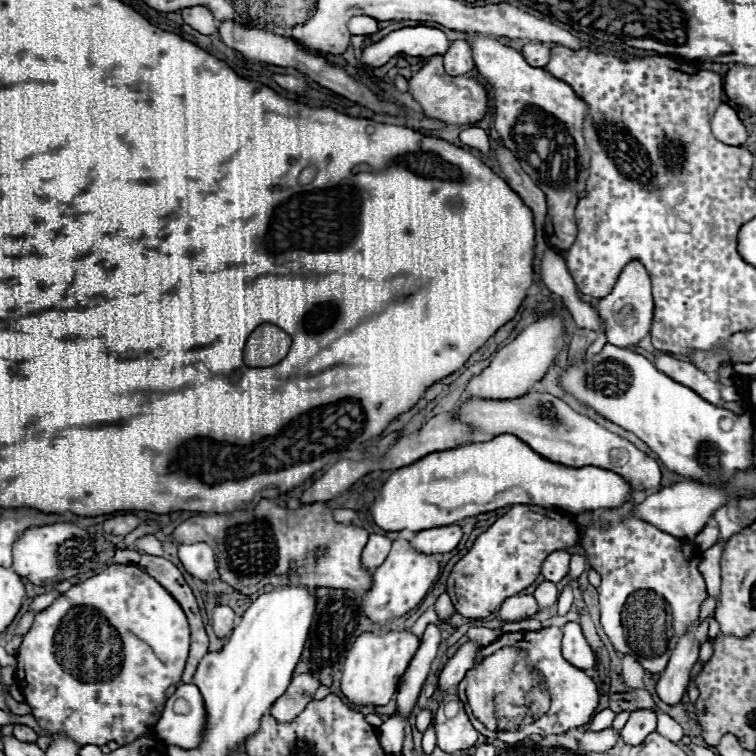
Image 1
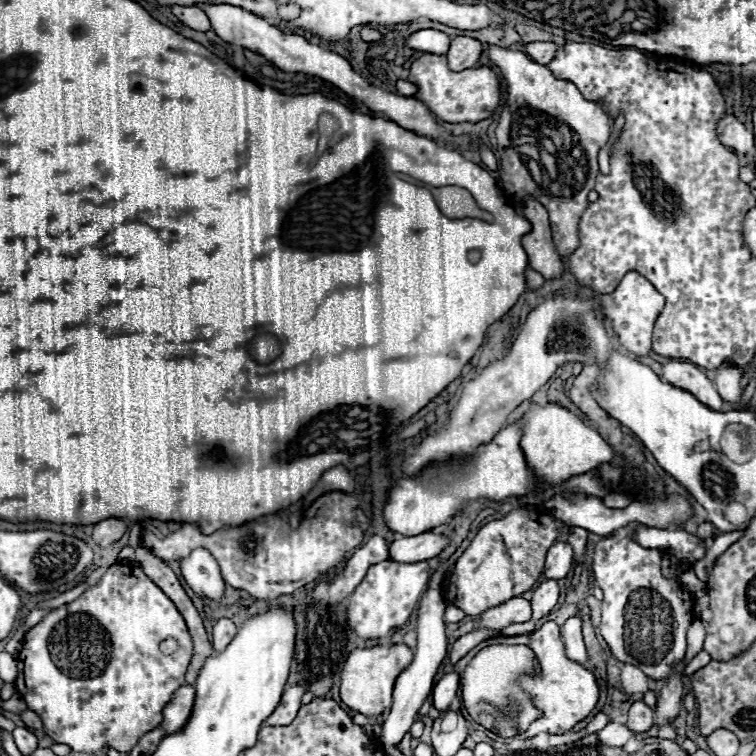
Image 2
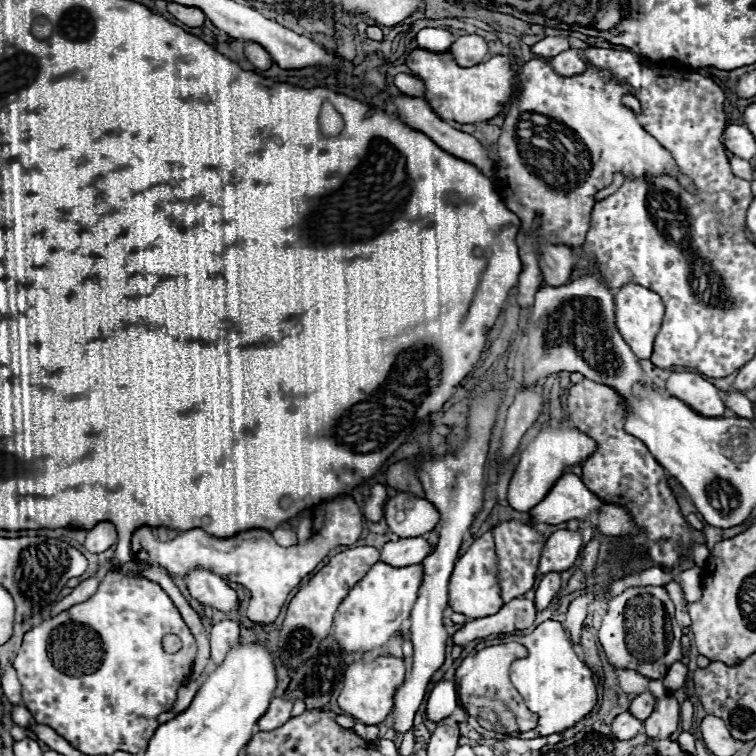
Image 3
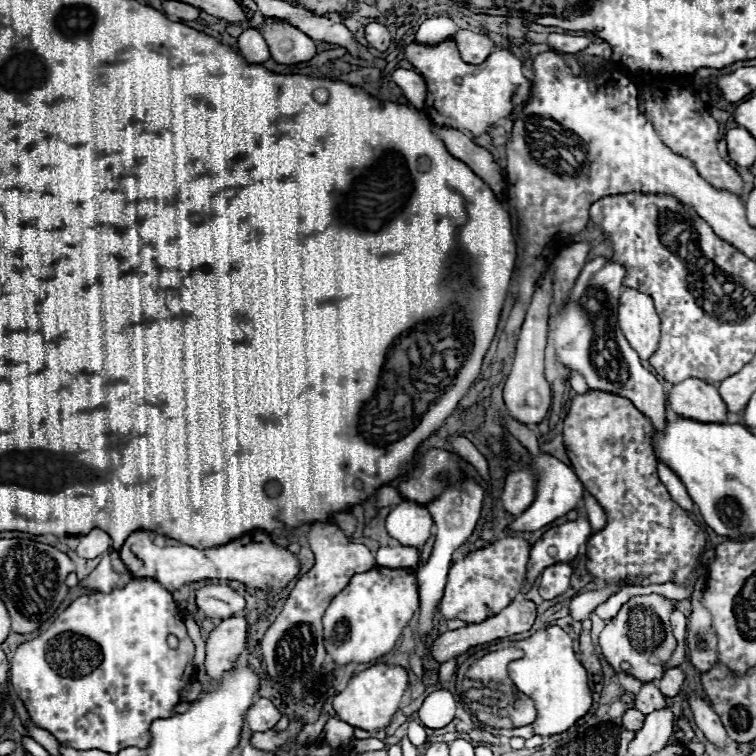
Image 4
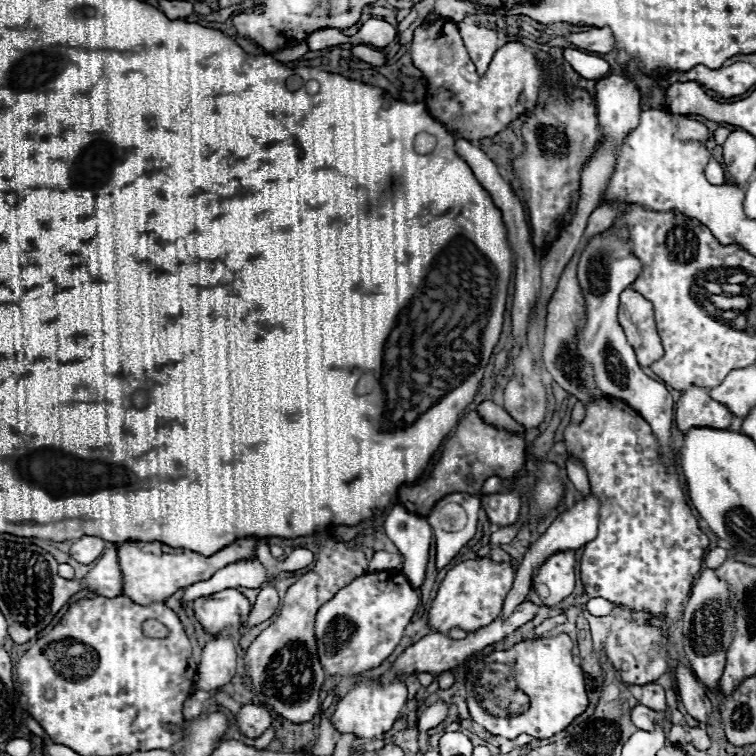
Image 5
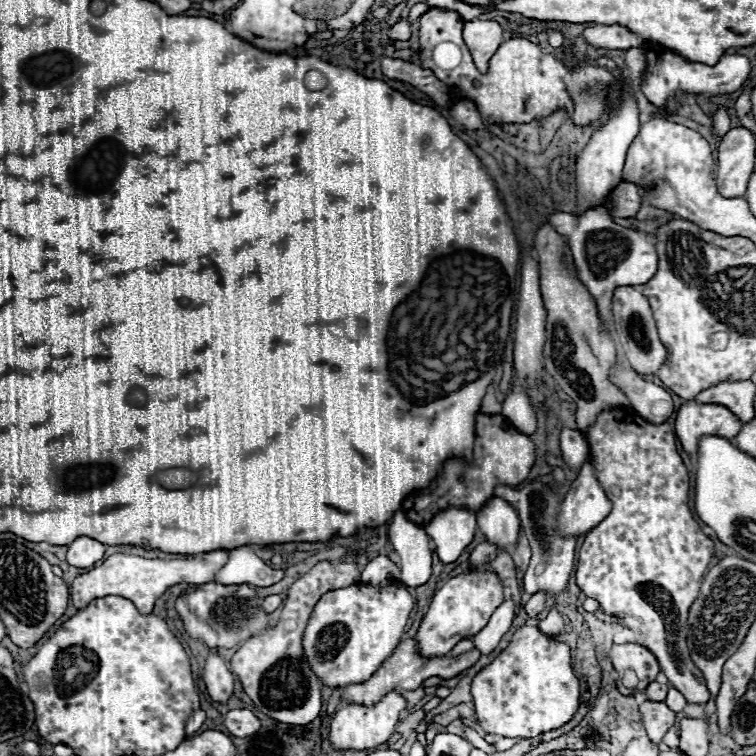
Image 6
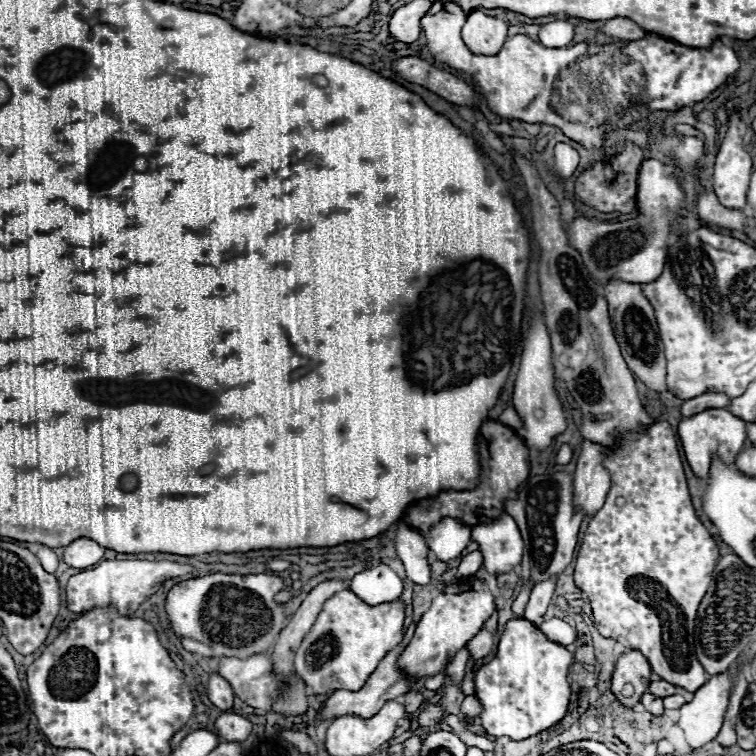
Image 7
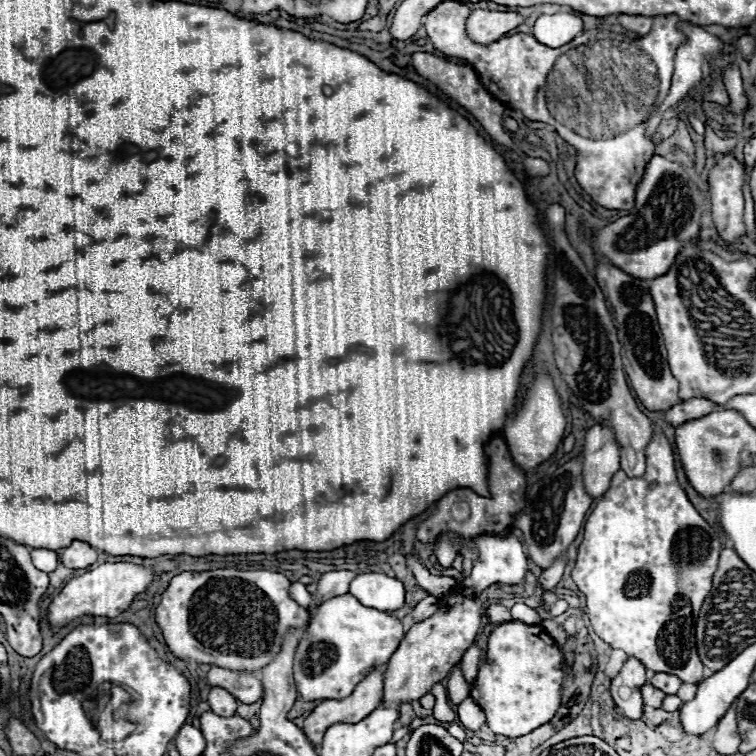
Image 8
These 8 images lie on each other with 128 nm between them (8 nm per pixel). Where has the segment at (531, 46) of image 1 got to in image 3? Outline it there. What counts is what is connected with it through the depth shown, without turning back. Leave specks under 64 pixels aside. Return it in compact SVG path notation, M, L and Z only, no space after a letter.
M546 36L544 40L536 42L532 46L532 52L540 58L552 58L554 54L560 54L562 50L568 50L570 44L566 38L558 38L558 36Z

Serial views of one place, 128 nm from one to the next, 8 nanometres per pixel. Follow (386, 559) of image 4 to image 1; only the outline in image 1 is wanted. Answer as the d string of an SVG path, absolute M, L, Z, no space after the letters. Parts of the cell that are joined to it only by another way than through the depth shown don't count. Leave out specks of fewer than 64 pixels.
M450 524L450 526L422 530L410 542L416 550L424 554L444 554L444 552L452 552L458 546L458 542L462 540L462 534L464 532L458 524Z

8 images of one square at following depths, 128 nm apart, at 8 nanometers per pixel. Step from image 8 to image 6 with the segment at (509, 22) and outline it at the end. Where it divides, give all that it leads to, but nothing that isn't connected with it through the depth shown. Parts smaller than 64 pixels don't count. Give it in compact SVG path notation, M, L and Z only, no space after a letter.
M470 20L464 24L464 42L474 58L476 68L486 74L490 58L502 44L502 28L494 20Z

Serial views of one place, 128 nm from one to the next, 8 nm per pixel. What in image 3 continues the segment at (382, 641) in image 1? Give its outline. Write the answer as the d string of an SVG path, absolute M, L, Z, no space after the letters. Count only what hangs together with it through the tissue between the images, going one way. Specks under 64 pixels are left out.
M378 656L374 660L354 660L348 670L344 672L344 688L338 696L338 706L354 716L358 722L368 724L368 726L376 726L380 724L390 712L392 712L392 698L396 688L404 682L404 674L406 674L406 666L404 666L404 658L396 658L396 656Z

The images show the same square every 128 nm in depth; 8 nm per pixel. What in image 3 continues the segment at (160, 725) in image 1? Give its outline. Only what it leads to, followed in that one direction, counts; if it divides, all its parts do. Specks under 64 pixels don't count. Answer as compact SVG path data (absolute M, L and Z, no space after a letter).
M186 682L180 690L178 690L178 698L176 698L176 702L174 702L174 708L172 708L172 712L174 714L180 714L180 712L184 712L188 706L190 706L190 702L192 702L192 698L194 698L194 694L198 692L198 682Z

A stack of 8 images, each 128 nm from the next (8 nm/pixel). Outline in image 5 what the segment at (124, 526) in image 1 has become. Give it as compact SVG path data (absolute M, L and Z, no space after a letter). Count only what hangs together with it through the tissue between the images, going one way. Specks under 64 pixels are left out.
M82 536L72 544L70 556L80 564L90 564L104 554L104 548L106 548L106 540L96 536Z

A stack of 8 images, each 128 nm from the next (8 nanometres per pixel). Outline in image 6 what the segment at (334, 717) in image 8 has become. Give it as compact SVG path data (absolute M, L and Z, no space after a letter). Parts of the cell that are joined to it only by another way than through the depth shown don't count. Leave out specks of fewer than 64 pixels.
M410 638L410 640L404 640L404 642L398 644L396 652L372 674L372 678L368 678L368 680L362 682L362 684L352 684L352 686L348 686L342 698L344 698L346 702L362 702L362 704L366 704L366 706L372 706L374 702L378 702L378 698L386 696L390 690L416 690L416 688L422 686L422 682L424 682L426 678L430 678L430 676L440 676L440 678L444 678L444 680L454 678L454 676L458 676L462 670L474 666L480 656L482 656L482 654L480 654L476 648L472 648L470 652L464 652L464 654L460 654L460 656L450 656L450 654L446 654L446 656L426 658L426 656L420 656L420 654L418 654L416 640Z

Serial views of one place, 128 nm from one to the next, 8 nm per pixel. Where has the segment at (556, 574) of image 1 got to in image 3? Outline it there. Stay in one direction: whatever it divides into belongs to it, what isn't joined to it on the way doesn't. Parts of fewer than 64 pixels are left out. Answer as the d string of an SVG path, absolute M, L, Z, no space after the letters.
M570 530L554 532L542 548L542 558L540 558L538 570L542 574L568 570L576 562L580 548L582 548L580 532L570 532Z

